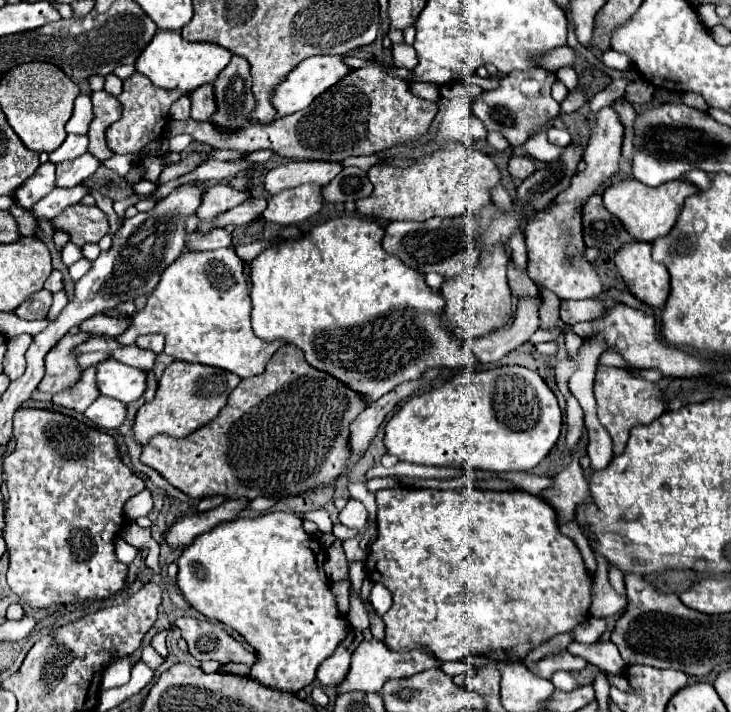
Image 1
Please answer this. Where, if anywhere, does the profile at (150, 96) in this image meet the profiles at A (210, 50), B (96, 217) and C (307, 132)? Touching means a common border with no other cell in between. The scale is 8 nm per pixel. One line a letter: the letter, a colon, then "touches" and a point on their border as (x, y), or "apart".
A: touches (157, 85)
B: apart
C: touches (166, 127)

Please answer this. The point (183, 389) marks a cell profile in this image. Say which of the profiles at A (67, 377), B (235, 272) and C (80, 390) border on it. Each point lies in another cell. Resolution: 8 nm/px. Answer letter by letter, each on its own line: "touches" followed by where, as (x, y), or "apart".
A: apart
B: touches (210, 365)
C: apart

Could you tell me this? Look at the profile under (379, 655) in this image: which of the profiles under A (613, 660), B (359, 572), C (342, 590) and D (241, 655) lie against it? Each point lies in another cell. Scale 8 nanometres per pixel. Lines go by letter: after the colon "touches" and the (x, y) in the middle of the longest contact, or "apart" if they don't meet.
A: apart
B: apart
C: apart
D: apart

